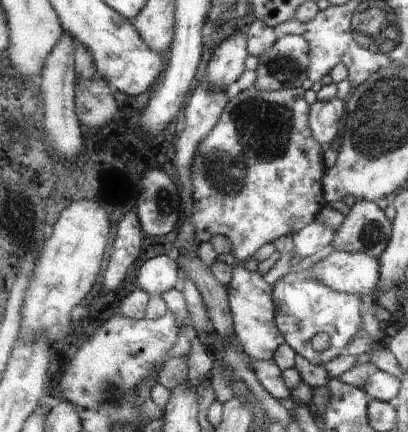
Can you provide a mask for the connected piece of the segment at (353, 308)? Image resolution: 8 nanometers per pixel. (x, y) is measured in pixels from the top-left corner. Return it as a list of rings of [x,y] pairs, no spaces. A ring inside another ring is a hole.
[[[309,269],[284,274],[276,280],[271,290],[274,326],[295,355],[302,356],[313,366],[322,366],[341,355],[347,347],[348,340],[361,329],[358,295],[334,292],[332,288],[326,288]],[[318,333],[324,333],[328,337],[328,348],[323,352],[315,352],[310,344],[311,338]]]

